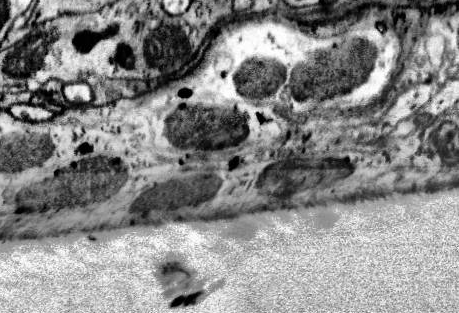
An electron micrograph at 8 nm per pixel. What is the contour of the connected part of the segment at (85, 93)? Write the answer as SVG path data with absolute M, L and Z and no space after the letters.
M75 82L75 84L65 84L63 86L63 96L71 104L89 104L93 100L91 88L87 82Z

